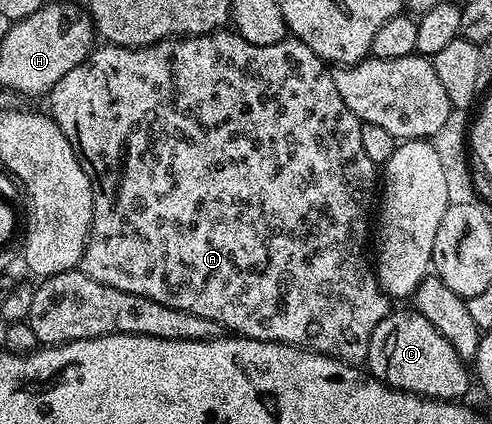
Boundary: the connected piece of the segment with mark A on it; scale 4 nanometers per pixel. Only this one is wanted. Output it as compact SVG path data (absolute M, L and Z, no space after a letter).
M217 31L203 33L200 37L178 37L166 41L159 41L157 45L144 45L140 49L127 49L125 45L109 45L107 43L93 48L88 58L74 71L66 71L58 83L54 83L52 92L47 94L46 102L52 110L52 120L60 124L60 130L70 139L70 147L74 147L74 155L78 155L78 163L82 171L92 181L92 229L88 233L88 242L79 263L81 273L90 275L98 283L106 283L106 287L118 287L118 291L130 291L134 295L142 295L146 299L154 299L154 303L162 303L166 307L174 307L178 311L190 311L194 315L202 315L211 321L217 321L225 330L241 337L258 339L259 341L280 341L284 345L299 345L301 349L310 349L313 353L325 353L327 357L337 357L348 365L363 366L368 359L370 335L374 335L374 327L390 311L390 301L377 279L370 257L364 254L364 244L370 241L370 221L368 225L368 208L372 205L372 184L377 184L378 167L366 156L362 147L361 121L356 118L354 111L342 103L342 95L338 95L338 87L334 87L334 79L329 66L321 57L314 55L306 43L295 39L285 39L273 45L252 45L245 37L235 31Z

